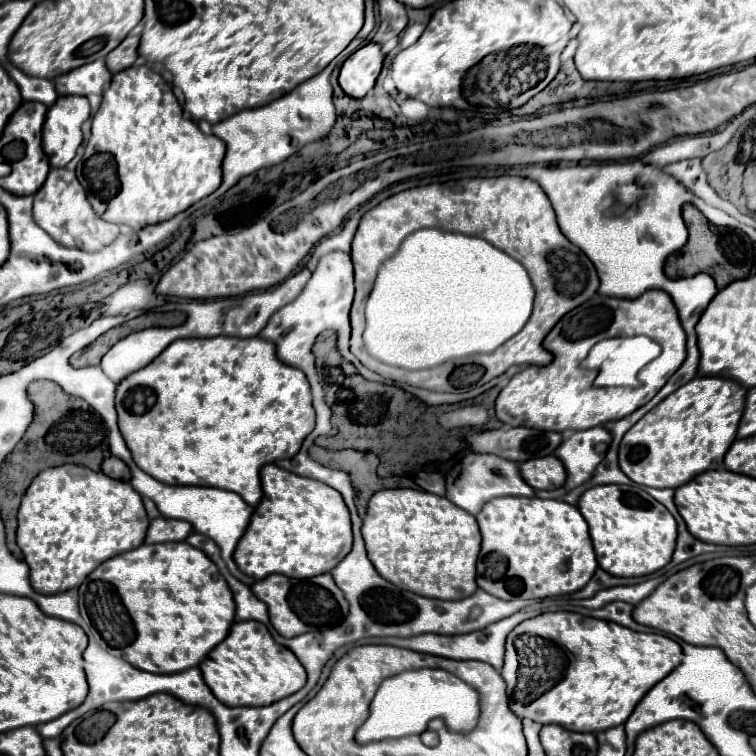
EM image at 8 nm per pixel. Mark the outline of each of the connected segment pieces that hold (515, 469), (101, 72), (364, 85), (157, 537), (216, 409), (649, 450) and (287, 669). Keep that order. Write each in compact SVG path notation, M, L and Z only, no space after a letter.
M469 453L447 473L447 495L445 497L453 501L457 507L469 511L471 515L477 515L487 501L495 497L503 497L503 495L517 495L517 497L535 495L535 489L523 481L519 473L519 463L515 461L503 459L491 453Z
M93 61L79 69L73 69L71 73L59 75L55 79L55 89L57 89L59 97L63 97L63 95L87 97L91 93L101 95L109 83L111 83L111 73L105 67L105 61Z
M367 43L343 63L339 75L341 89L353 99L363 99L375 87L381 65L383 65L381 47L377 43Z
M157 517L151 521L145 543L165 543L165 541L185 541L191 533L187 521L175 521L167 517Z
M261 337L173 341L151 365L127 375L117 385L115 407L127 447L145 473L163 483L215 485L239 493L253 507L263 497L259 479L263 463L295 457L303 439L315 427L315 409L305 373L281 363L275 357L275 345Z
M691 379L625 433L619 447L621 471L639 485L675 489L701 471L723 469L723 455L737 437L745 393L747 389L731 379Z
M255 621L233 623L229 635L201 661L199 669L213 695L227 707L269 705L305 685L305 669L299 659L287 647L277 645L267 627Z

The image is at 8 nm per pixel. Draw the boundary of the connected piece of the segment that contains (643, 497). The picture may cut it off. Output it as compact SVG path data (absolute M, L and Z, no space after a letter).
M597 485L587 489L579 503L579 511L583 513L585 521L589 523L589 533L593 539L595 555L599 561L599 567L615 577L643 577L649 573L655 573L657 569L665 567L671 561L671 555L675 551L677 541L677 523L673 515L667 511L665 505L661 505L657 499L653 499L647 491L643 491L637 485Z

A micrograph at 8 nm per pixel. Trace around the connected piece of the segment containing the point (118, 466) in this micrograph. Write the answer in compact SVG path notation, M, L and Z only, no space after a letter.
M117 457L105 459L103 465L101 465L101 471L103 471L105 475L113 477L113 479L119 479L119 481L129 481L129 479L131 479L131 471L129 471L127 465L125 465L121 459L117 459Z

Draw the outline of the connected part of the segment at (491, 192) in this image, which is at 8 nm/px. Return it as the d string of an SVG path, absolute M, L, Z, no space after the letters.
M511 175L485 177L485 179L475 177L475 179L459 179L447 183L431 183L401 191L381 201L375 209L363 215L351 251L351 259L355 265L355 301L351 307L351 353L359 357L359 361L367 369L379 373L385 379L425 389L425 371L405 371L381 363L379 367L371 367L373 361L367 355L361 339L361 333L365 329L363 309L373 289L373 281L379 265L397 251L397 247L409 233L421 227L437 227L441 231L455 231L485 239L487 243L515 257L527 269L535 287L533 313L527 325L519 331L519 337L511 337L511 341L505 342L495 353L461 359L461 367L455 371L455 379L453 379L457 385L455 389L459 389L461 381L473 379L473 373L475 373L475 381L483 385L495 379L497 375L505 373L507 367L511 365L551 363L553 355L547 349L543 349L545 335L555 327L555 323L567 311L579 307L583 301L589 301L599 289L599 275L595 265L585 257L583 251L573 247L569 239L561 233L555 221L555 211L545 191L533 179L511 177Z

